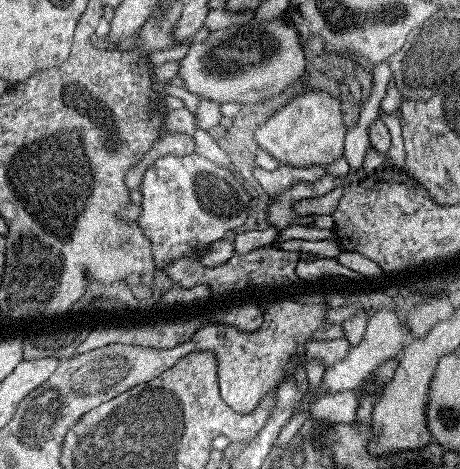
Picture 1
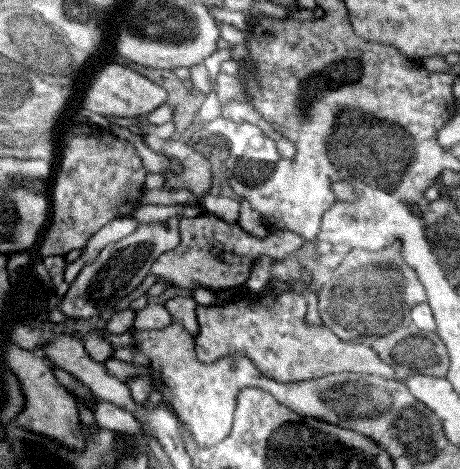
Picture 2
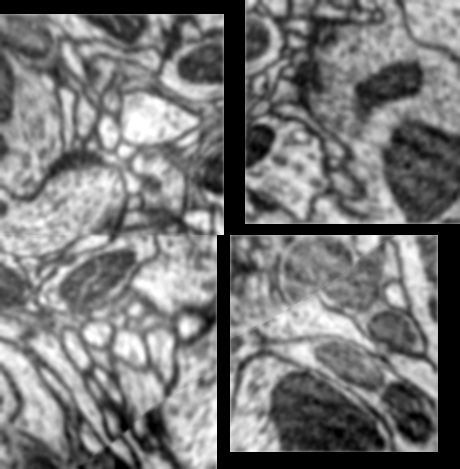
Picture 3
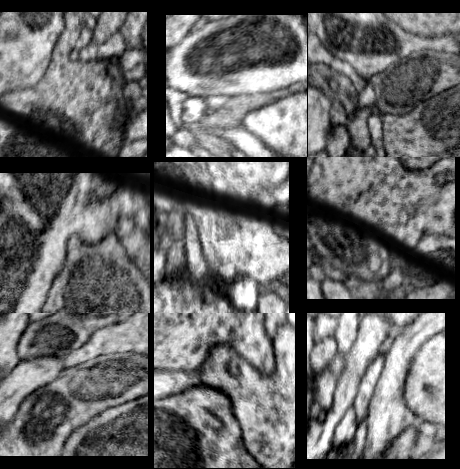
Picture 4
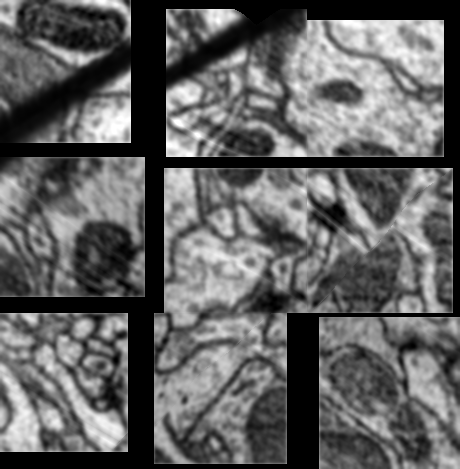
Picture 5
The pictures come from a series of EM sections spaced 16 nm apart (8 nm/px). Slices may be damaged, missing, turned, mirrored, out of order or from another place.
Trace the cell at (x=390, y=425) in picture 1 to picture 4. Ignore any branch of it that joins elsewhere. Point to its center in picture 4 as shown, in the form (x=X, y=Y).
(x=386, y=415)

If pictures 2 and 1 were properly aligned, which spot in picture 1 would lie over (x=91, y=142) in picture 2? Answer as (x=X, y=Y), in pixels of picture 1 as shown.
(x=384, y=189)

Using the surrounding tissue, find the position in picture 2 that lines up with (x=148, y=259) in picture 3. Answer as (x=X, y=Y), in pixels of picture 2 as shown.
(x=168, y=249)

